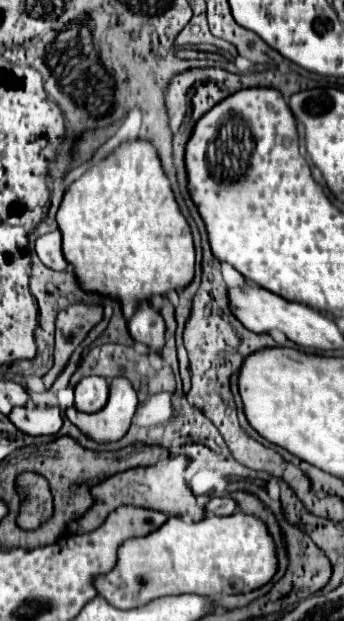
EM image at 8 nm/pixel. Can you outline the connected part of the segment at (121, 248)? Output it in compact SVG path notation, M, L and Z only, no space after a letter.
M146 140L118 146L74 180L64 194L56 220L62 232L64 258L72 264L74 276L84 292L96 292L118 302L130 300L138 306L150 302L156 294L168 296L170 290L186 288L194 280L194 244L190 226L174 200L154 146Z

